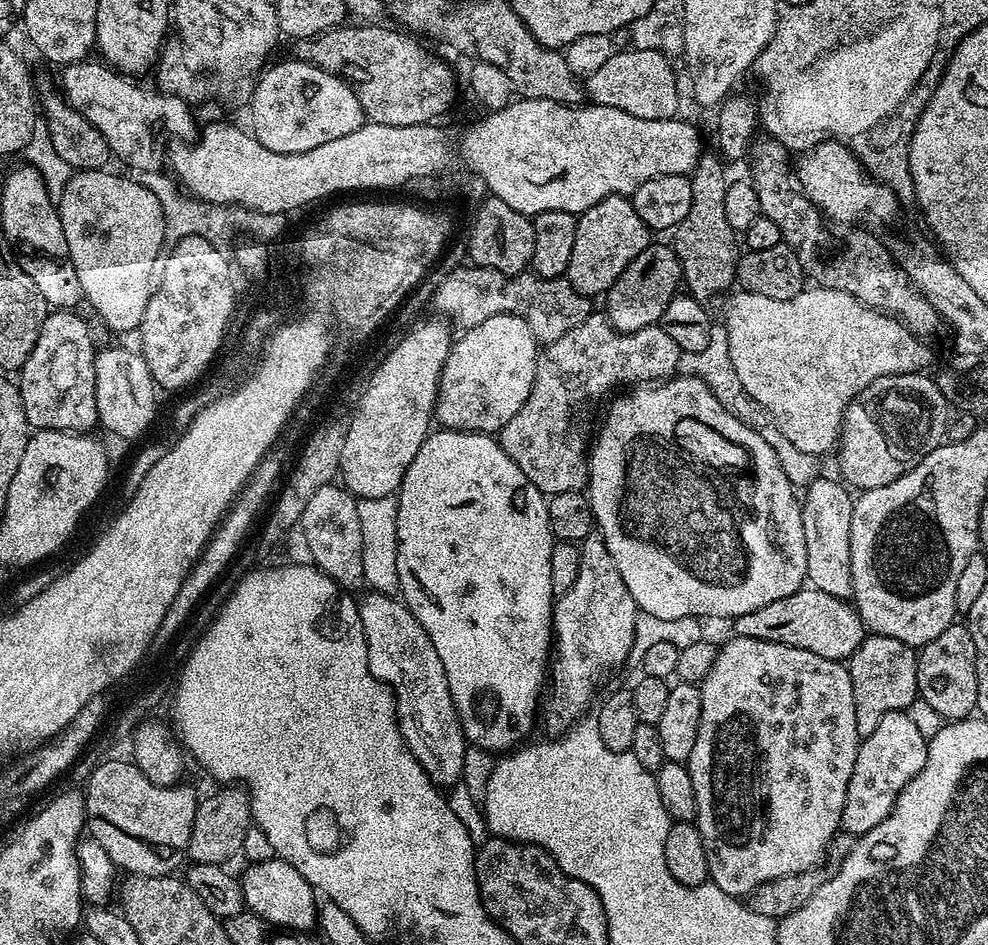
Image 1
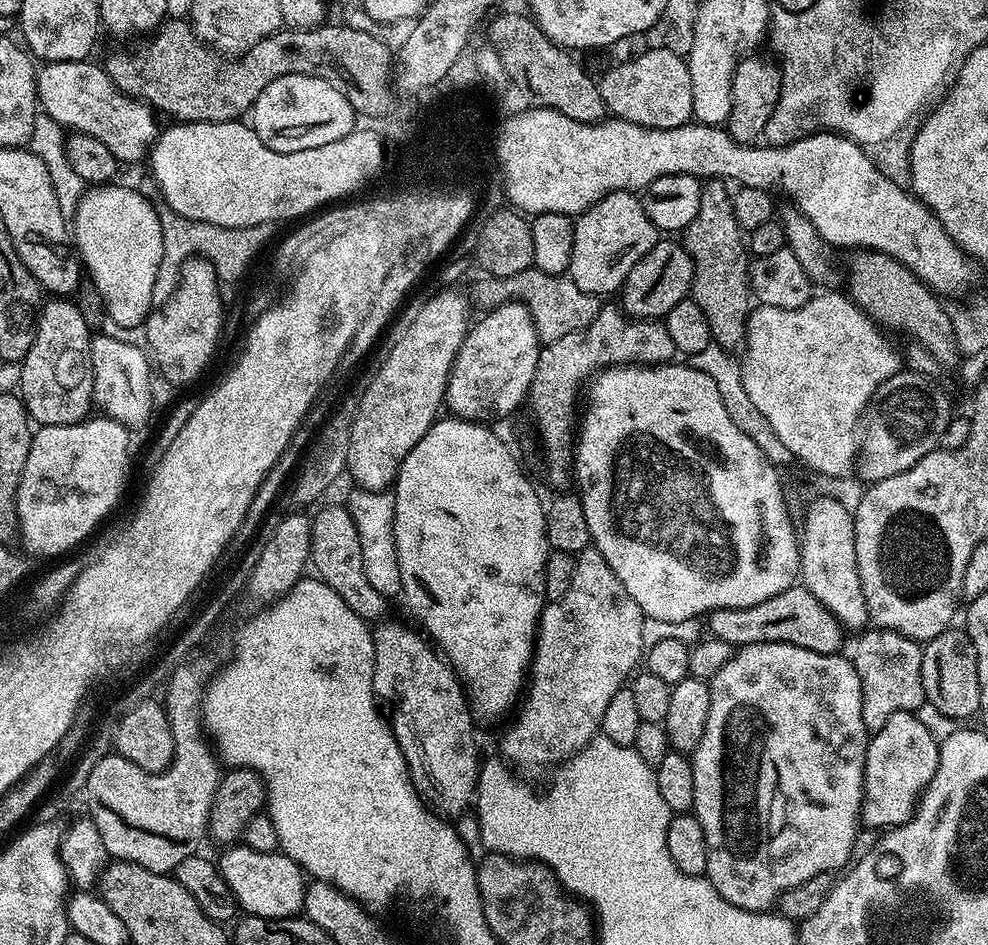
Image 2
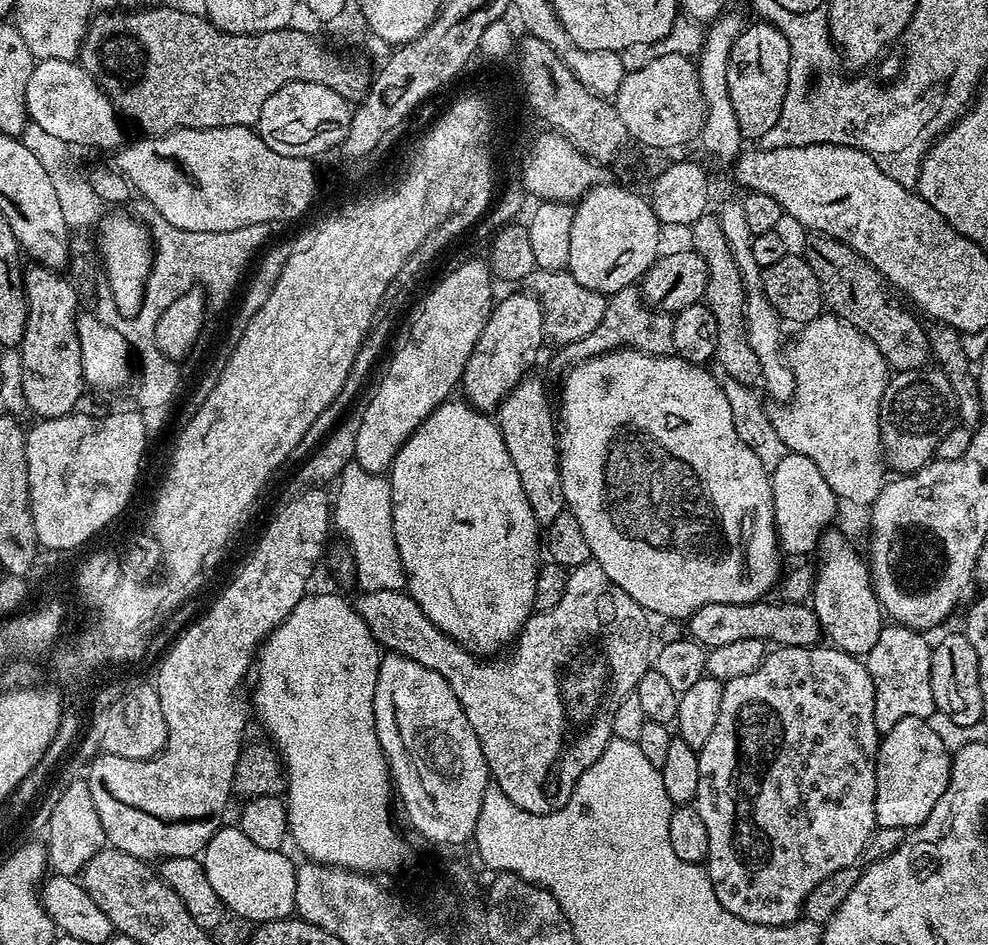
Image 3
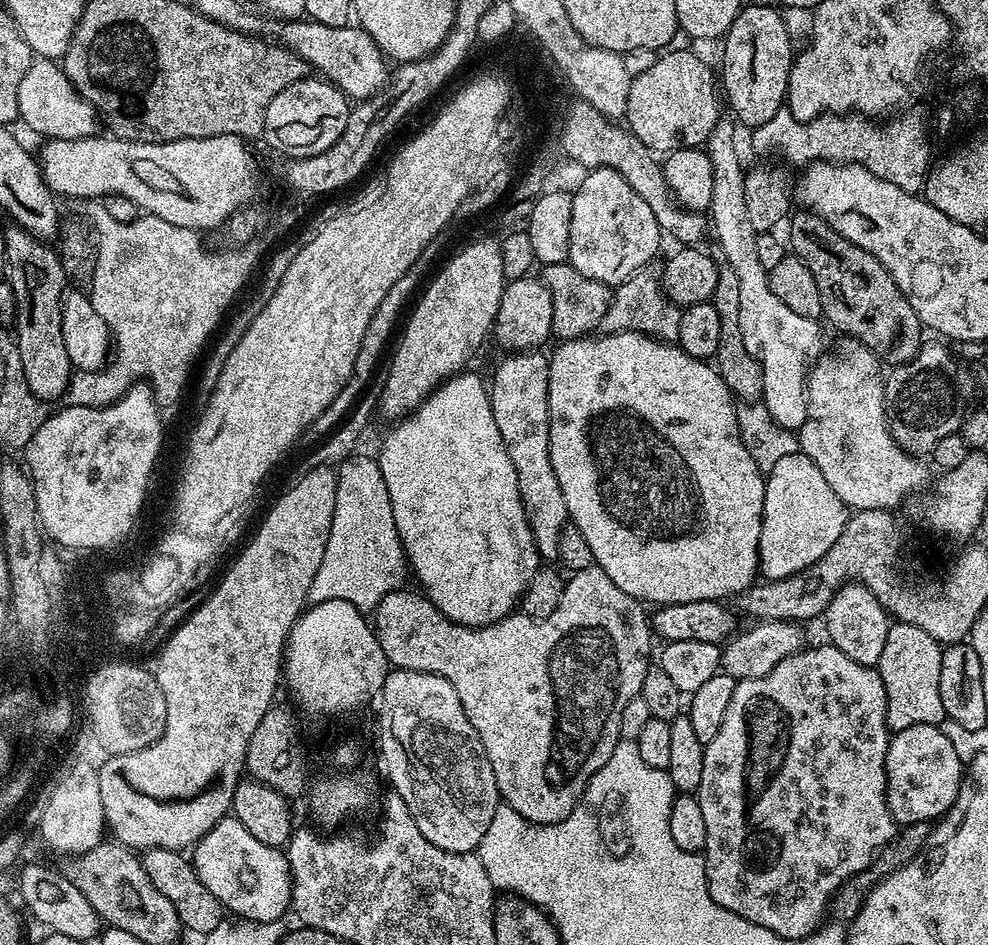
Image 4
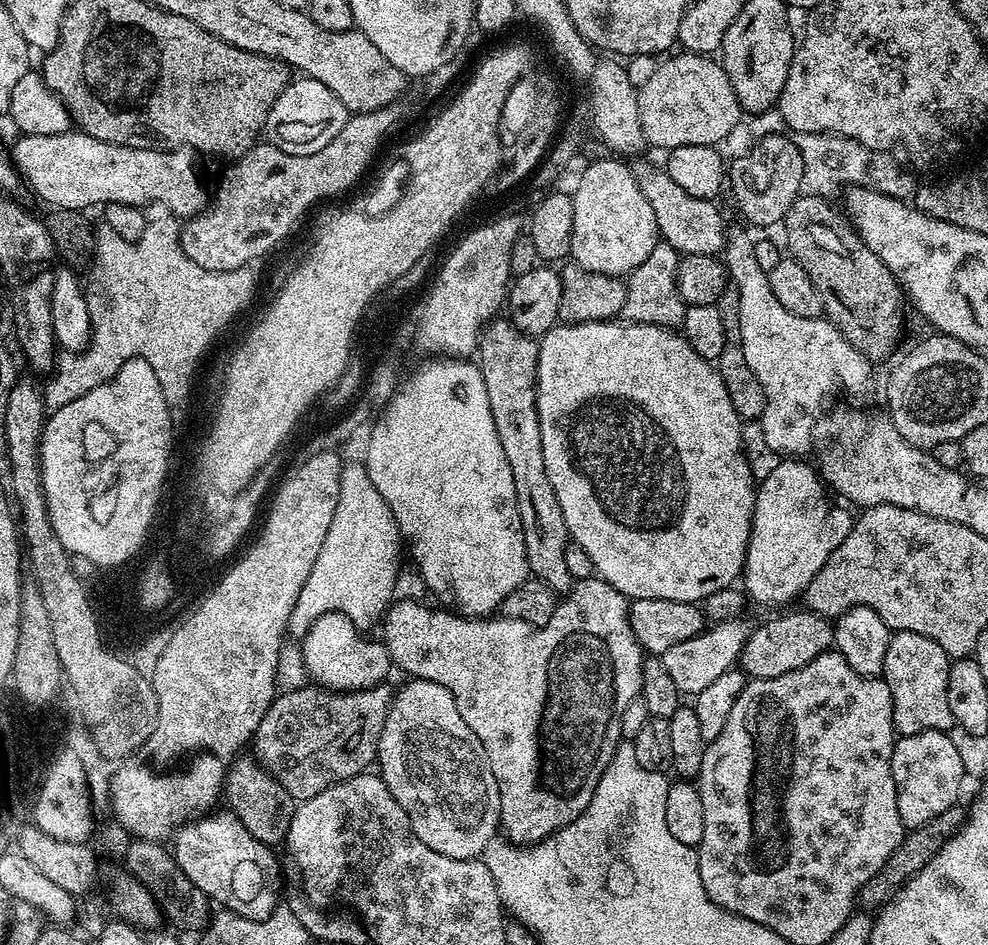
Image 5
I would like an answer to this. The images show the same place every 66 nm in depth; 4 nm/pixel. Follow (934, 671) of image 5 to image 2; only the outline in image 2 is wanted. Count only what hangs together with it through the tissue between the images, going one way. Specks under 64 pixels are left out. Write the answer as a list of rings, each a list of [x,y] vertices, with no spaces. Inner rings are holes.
[[[872,626],[857,636],[860,637],[850,651],[850,659],[854,670],[858,670],[858,682],[862,682],[862,722],[866,722],[869,733],[873,733],[886,726],[890,714],[916,712],[926,702],[922,686],[924,649],[909,636],[889,628]]]

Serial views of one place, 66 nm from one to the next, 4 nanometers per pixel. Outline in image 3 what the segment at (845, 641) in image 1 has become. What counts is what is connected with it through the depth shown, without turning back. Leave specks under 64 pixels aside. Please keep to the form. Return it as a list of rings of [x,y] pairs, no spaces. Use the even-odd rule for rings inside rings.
[[[710,602],[710,606],[702,606],[687,617],[687,635],[705,650],[726,646],[726,642],[739,642],[745,638],[763,640],[769,645],[786,648],[810,648],[819,641],[816,639],[821,639],[822,631],[816,617],[816,611],[807,603],[768,603],[727,604],[726,602]]]

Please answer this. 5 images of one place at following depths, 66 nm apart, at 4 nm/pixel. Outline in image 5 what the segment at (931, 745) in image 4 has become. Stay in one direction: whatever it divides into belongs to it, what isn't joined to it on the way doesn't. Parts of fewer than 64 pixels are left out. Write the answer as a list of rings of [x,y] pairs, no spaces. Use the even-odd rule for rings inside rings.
[[[926,730],[922,734],[900,736],[894,746],[892,755],[892,773],[894,786],[898,794],[898,814],[902,818],[905,829],[920,828],[926,822],[938,818],[946,810],[957,807],[960,787],[966,782],[962,758],[958,756],[958,748],[951,742],[949,733]]]

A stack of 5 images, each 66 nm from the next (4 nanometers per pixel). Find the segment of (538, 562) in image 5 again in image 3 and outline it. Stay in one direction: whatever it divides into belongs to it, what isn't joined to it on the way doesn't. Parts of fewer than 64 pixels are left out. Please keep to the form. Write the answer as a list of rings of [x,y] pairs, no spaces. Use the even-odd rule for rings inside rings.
[[[529,374],[518,381],[514,390],[498,409],[498,423],[500,433],[506,442],[506,450],[510,450],[510,462],[514,462],[514,470],[518,470],[518,479],[522,482],[522,490],[526,490],[526,502],[530,502],[530,510],[534,510],[534,518],[537,525],[547,526],[562,511],[566,505],[562,494],[562,482],[560,481],[560,457],[558,455],[558,424],[554,419],[554,408],[548,405],[548,388],[536,377]]]

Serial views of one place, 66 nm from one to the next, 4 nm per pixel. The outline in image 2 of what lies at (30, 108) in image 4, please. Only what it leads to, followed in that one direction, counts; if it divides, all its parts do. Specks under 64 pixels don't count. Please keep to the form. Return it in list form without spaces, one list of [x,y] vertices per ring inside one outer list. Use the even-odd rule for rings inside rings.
[[[91,59],[71,60],[70,62],[48,62],[36,74],[36,99],[39,107],[60,124],[64,130],[75,130],[77,133],[100,140],[110,154],[114,154],[117,161],[132,164],[135,160],[143,161],[147,157],[152,144],[158,135],[156,128],[157,117],[138,100],[133,100],[109,78],[99,63],[92,64]]]

